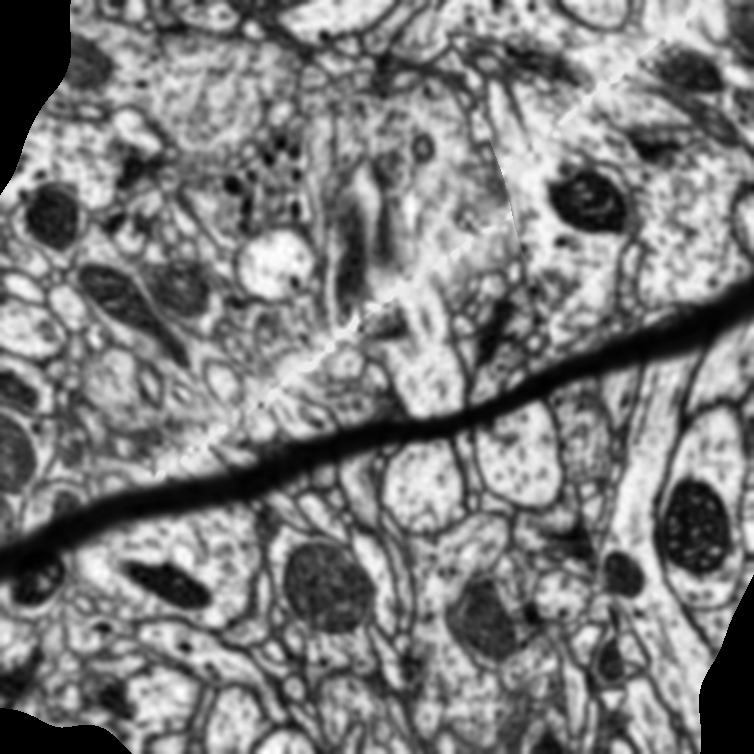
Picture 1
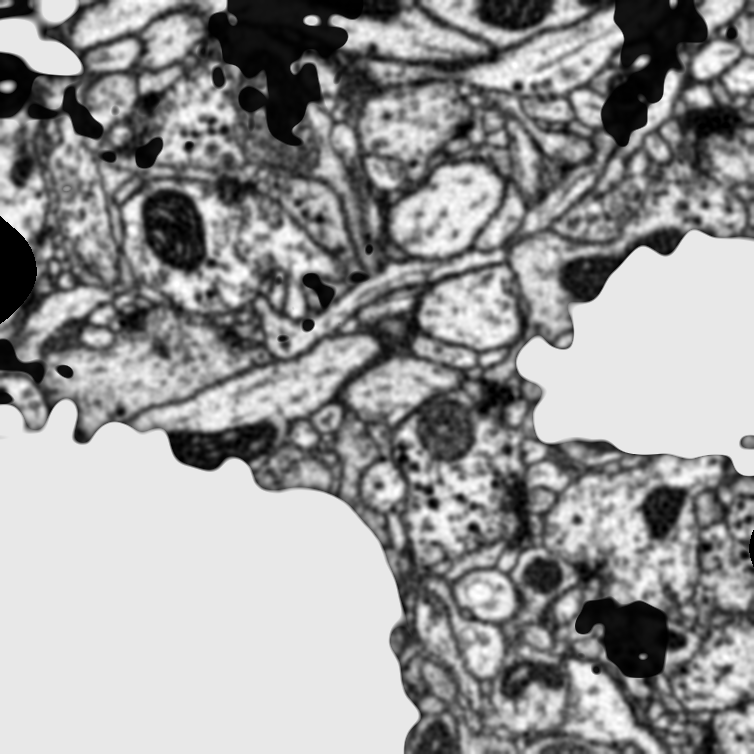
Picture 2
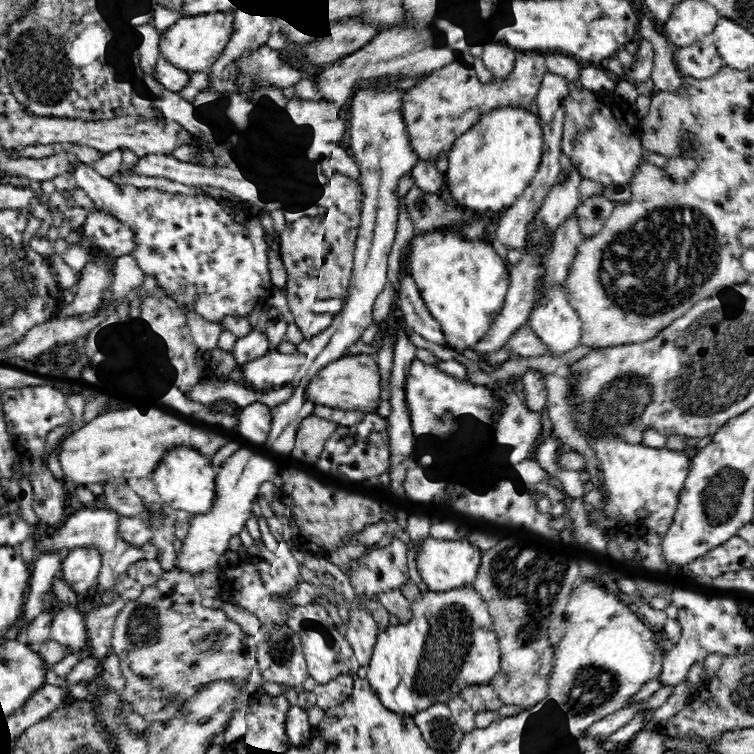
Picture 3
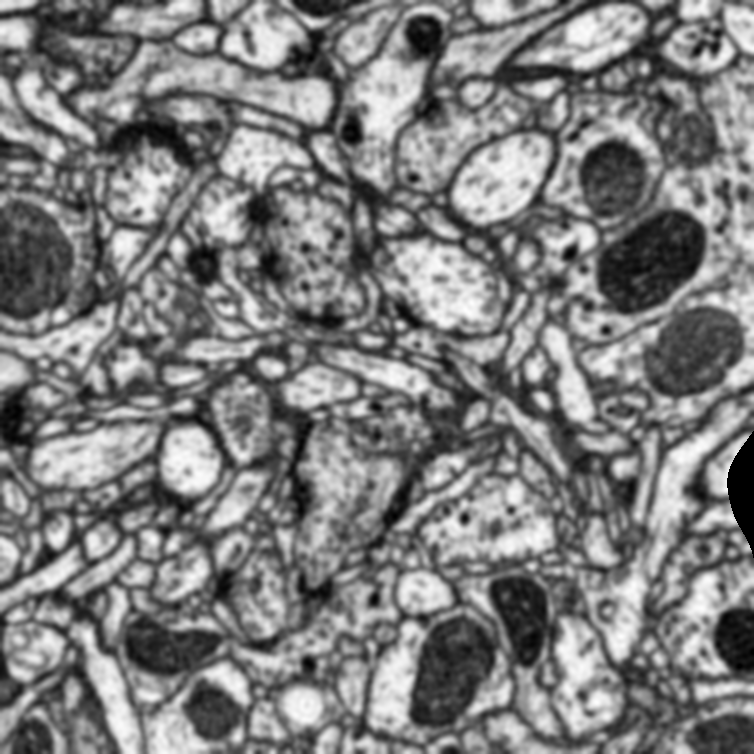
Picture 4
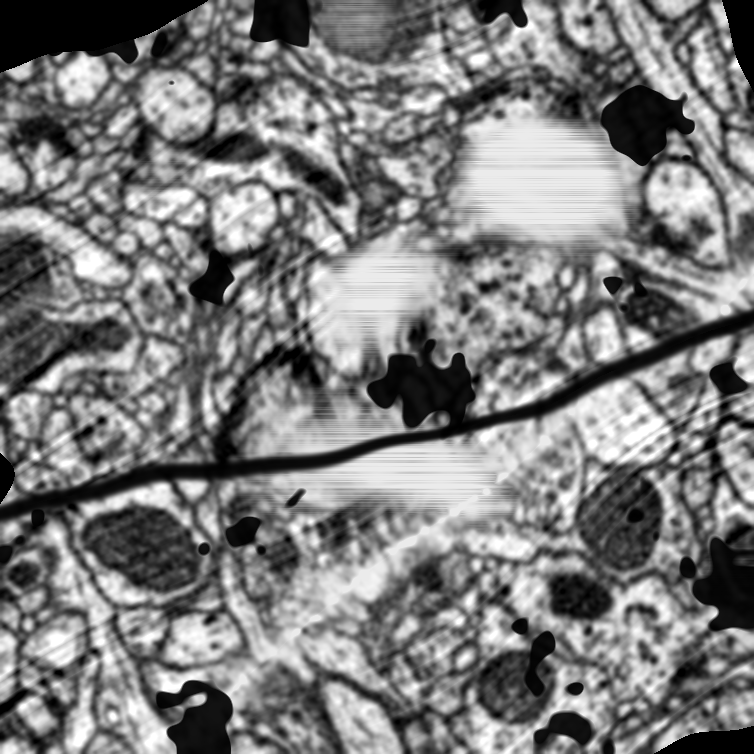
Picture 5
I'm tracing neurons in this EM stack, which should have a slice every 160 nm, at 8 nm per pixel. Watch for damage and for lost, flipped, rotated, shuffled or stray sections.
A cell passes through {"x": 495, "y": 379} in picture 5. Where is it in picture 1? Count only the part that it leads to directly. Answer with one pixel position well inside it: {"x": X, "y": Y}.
{"x": 424, "y": 489}

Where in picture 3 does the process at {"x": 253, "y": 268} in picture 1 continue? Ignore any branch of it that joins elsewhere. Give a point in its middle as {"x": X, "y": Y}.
{"x": 186, "y": 481}

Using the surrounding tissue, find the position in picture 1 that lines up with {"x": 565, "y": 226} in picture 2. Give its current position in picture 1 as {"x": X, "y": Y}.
{"x": 496, "y": 587}

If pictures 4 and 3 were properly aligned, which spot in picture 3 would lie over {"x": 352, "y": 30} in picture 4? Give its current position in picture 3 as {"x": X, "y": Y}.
{"x": 359, "y": 4}

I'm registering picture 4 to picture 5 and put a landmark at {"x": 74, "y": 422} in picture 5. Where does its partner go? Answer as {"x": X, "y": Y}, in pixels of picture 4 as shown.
{"x": 293, "y": 682}

